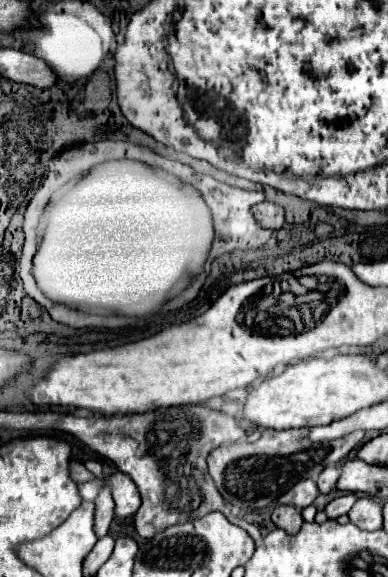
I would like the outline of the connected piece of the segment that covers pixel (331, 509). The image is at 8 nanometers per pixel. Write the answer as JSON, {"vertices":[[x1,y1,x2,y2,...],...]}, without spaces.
{"vertices":[[352,494,340,496,340,498,334,498,334,500,324,508,324,512,326,512,326,516,328,516,330,520,336,520,338,516,348,514,350,508,354,506,354,502,356,502,356,496,352,496]]}

